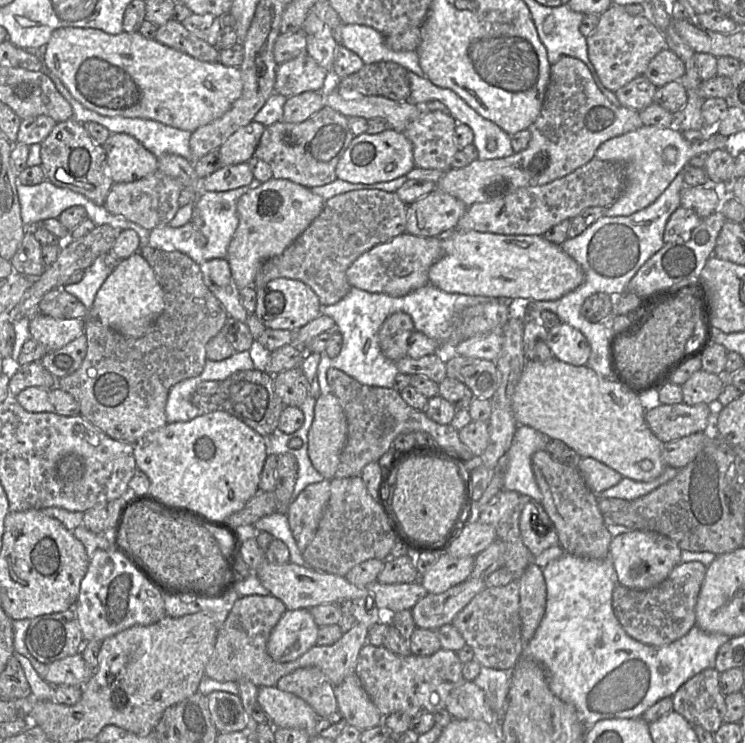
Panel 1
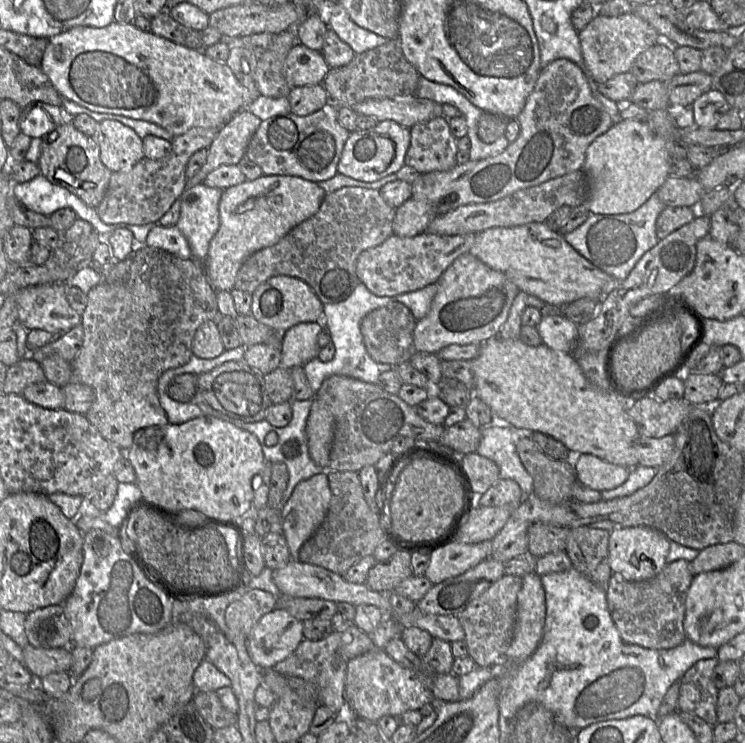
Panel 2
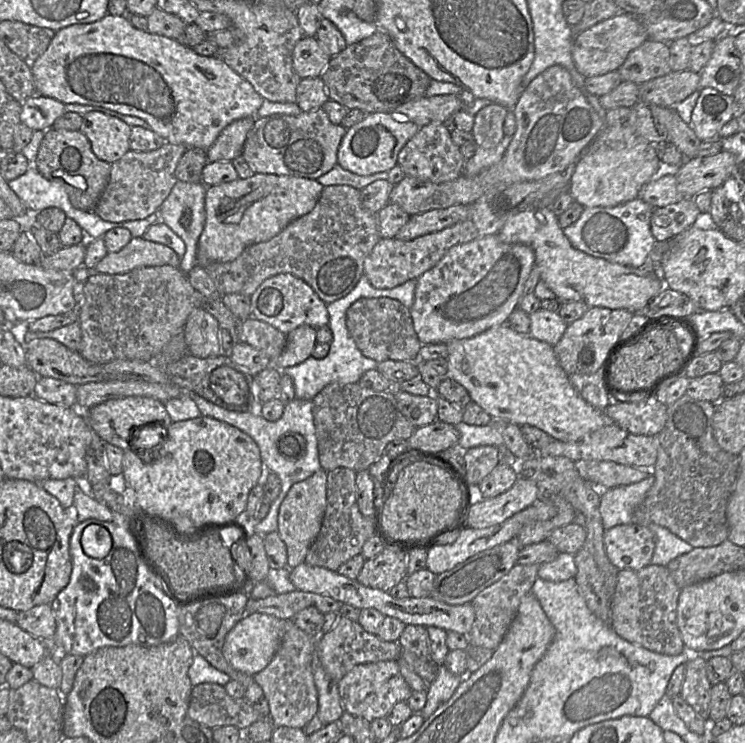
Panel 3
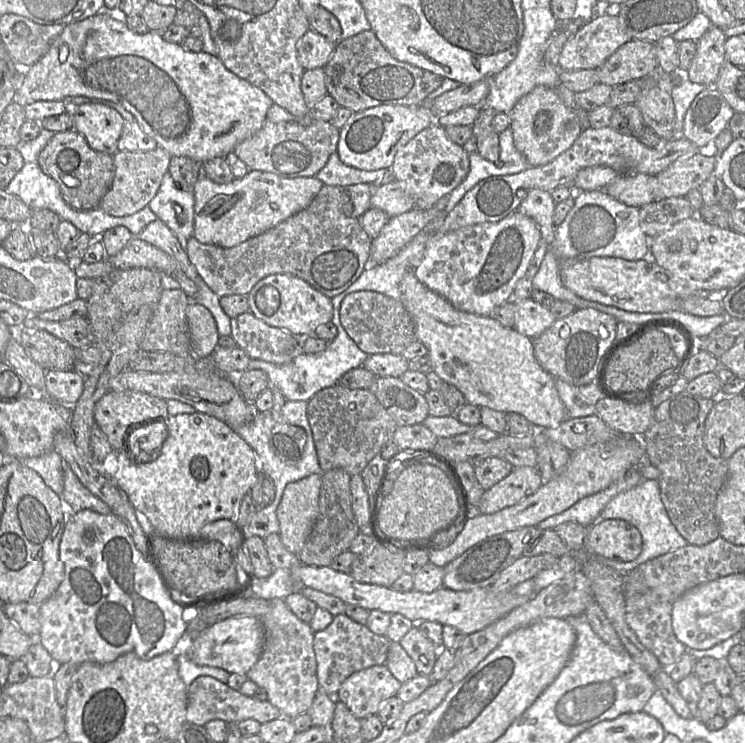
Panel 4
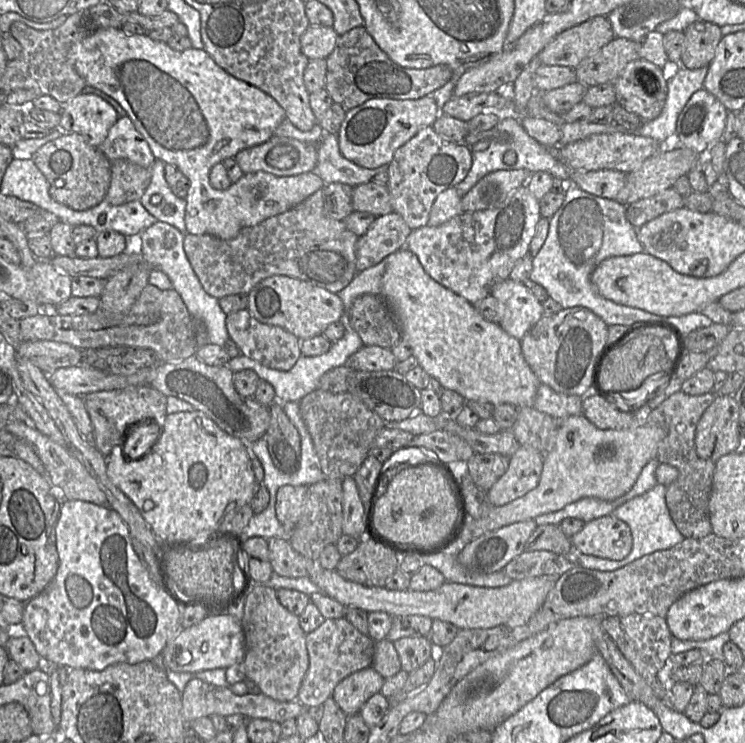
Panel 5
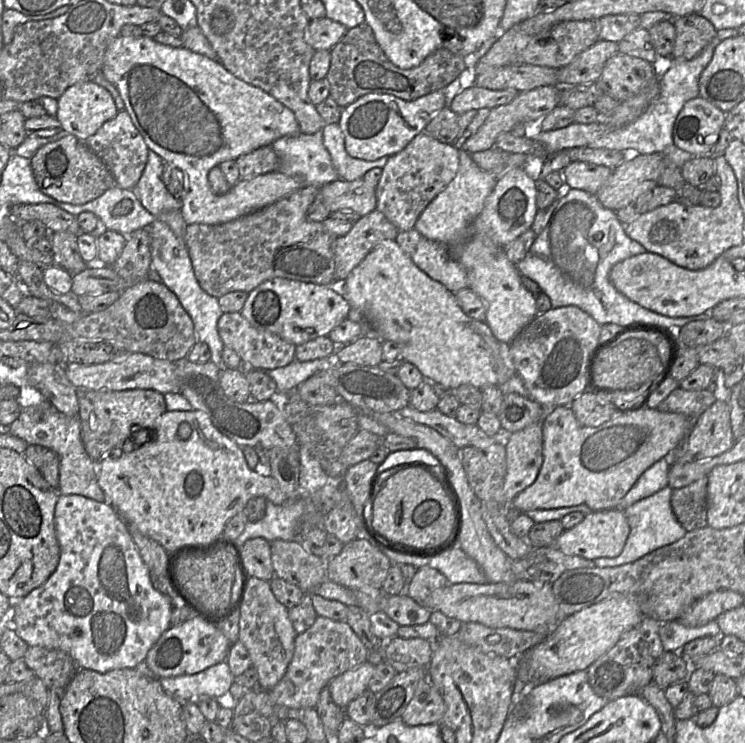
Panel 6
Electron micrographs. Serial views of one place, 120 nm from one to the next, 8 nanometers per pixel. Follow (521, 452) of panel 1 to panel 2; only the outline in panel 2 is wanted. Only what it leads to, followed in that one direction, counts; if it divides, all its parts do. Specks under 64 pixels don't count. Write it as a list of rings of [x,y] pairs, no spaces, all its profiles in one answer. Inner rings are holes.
[[[494,422],[481,428],[481,440],[476,451],[476,453],[490,459],[498,466],[500,479],[514,480],[523,491],[524,496],[534,493],[534,485],[531,475],[527,472],[517,454],[516,444],[521,437],[531,436],[532,432],[530,430],[519,430],[512,426]]]

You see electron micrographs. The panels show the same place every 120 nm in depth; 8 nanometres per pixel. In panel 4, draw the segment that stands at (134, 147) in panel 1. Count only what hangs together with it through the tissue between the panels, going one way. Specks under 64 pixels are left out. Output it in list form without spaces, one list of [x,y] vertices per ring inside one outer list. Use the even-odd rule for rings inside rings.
[[[86,103],[71,109],[73,129],[82,134],[89,146],[113,156],[125,120],[115,109],[105,105]]]

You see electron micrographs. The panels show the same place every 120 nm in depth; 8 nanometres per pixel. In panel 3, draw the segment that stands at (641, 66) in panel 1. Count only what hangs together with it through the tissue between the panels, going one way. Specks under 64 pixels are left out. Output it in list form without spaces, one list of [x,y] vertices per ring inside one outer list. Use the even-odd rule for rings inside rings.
[[[619,12],[579,33],[572,46],[572,59],[576,70],[585,78],[603,75],[616,71],[628,54],[648,39],[648,34],[637,17]]]

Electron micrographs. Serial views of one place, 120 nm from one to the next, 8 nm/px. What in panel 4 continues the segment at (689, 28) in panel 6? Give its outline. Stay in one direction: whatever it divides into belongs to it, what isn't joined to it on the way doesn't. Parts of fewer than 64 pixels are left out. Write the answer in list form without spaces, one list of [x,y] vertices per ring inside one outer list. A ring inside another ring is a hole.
[[[711,26],[697,41],[695,57],[688,68],[688,78],[694,83],[714,86],[725,58],[726,35],[724,31]]]

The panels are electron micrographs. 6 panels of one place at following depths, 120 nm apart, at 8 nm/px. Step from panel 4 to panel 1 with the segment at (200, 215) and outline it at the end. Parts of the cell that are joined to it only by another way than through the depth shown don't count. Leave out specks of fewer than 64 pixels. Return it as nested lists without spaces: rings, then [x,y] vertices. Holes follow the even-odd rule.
[[[272,178],[242,195],[237,202],[239,224],[226,257],[238,289],[252,286],[262,264],[282,254],[320,215],[324,204],[309,188],[286,179]]]

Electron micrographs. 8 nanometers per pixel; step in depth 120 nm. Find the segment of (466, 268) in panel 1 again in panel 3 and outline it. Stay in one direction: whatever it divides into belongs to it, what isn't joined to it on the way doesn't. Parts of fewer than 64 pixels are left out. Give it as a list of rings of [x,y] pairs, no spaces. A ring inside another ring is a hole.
[[[550,207],[530,208],[513,215],[497,233],[504,243],[523,244],[533,250],[540,278],[556,299],[634,313],[641,312],[652,298],[667,288],[665,279],[660,279],[649,268],[623,266],[576,249],[563,233],[557,218]]]

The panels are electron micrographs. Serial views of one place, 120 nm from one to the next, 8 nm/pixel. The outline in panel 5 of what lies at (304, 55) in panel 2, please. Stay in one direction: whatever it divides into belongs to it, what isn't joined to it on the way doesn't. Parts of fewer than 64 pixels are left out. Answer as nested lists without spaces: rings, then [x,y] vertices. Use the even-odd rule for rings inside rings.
[[[309,25],[300,38],[301,51],[309,60],[326,59],[338,38],[333,27]]]

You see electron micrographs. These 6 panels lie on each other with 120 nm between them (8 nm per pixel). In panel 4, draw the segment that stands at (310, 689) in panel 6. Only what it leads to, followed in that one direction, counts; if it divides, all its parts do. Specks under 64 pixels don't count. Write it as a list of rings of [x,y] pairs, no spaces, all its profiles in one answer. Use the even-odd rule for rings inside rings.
[[[345,614],[334,616],[327,628],[314,633],[319,691],[334,697],[343,681],[353,673],[371,666],[385,665],[391,642],[385,635],[371,632],[366,625],[351,620]]]

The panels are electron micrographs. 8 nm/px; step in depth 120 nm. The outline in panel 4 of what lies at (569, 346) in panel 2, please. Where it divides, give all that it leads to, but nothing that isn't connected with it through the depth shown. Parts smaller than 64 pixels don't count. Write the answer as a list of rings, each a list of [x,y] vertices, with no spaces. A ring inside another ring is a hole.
[[[532,298],[515,301],[516,320],[514,329],[520,334],[535,339],[556,321],[549,309]]]

